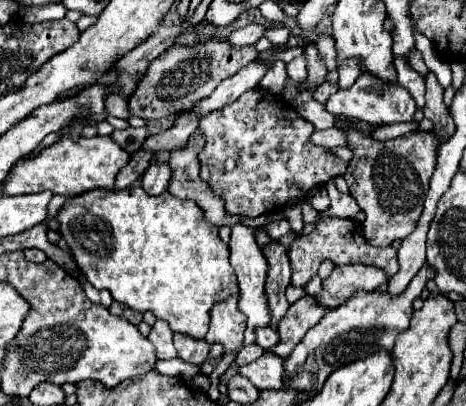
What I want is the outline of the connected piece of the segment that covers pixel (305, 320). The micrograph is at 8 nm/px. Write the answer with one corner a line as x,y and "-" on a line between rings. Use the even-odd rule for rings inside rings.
303,296
301,300
291,304
289,314
279,324
279,344
269,352
287,360
293,348
303,340
307,330
315,326
325,312
329,310
317,308
317,304
313,304
313,296

